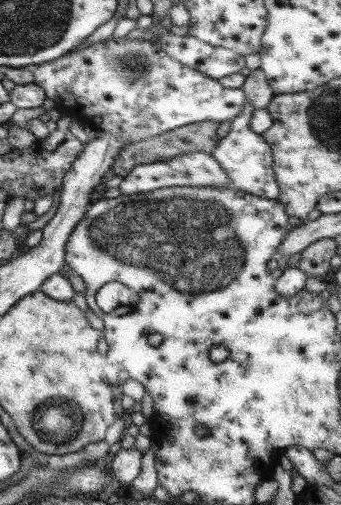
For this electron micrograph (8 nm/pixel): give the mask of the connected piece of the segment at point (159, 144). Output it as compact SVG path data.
M202 121L196 124L187 124L182 127L166 131L160 135L152 136L137 142L130 142L120 147L120 151L113 157L110 169L114 176L124 177L128 173L128 169L132 169L134 165L142 165L142 163L152 163L152 161L168 161L174 155L182 153L190 153L190 151L200 151L209 154L216 146L219 137L216 136L216 128L218 123L212 121Z

